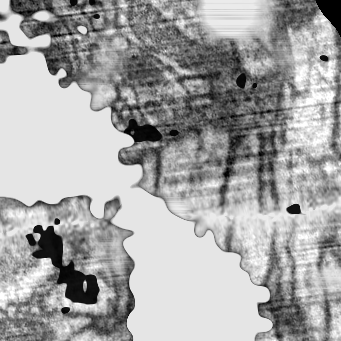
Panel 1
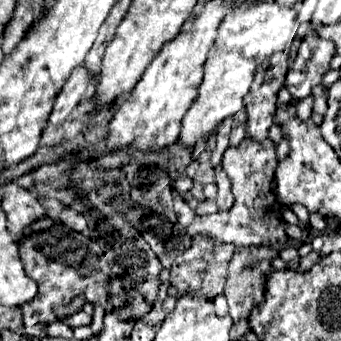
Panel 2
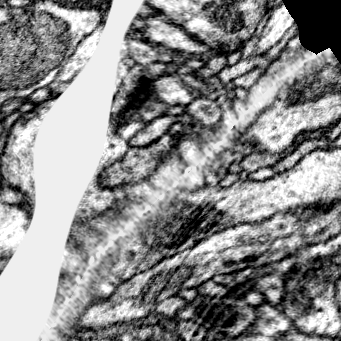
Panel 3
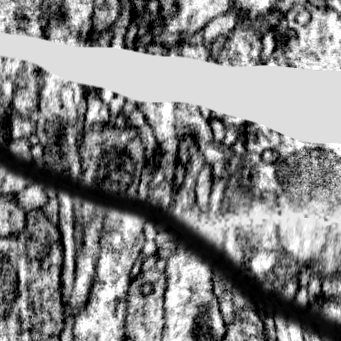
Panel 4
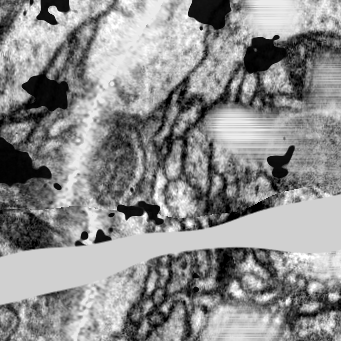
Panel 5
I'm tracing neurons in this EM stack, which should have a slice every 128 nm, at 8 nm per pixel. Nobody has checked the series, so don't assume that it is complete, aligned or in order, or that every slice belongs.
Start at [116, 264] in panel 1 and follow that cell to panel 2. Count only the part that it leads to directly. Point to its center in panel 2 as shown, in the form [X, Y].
[260, 105]

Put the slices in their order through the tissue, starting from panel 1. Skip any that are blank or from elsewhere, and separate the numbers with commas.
1, 2, 5, 3, 4

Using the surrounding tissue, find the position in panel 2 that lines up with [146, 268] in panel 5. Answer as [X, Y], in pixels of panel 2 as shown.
[172, 222]

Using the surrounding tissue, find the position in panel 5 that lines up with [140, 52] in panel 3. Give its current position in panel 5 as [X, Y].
[312, 274]

